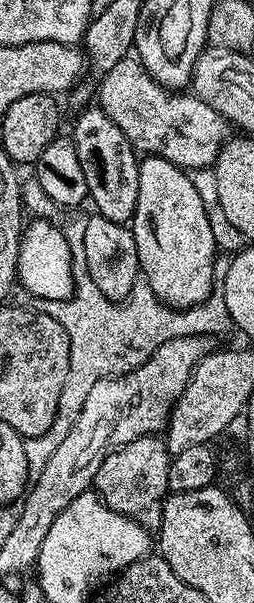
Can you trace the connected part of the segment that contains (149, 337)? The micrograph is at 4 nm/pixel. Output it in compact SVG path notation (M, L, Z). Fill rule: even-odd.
M82 225L65 226L66 240L70 242L72 254L72 275L74 276L74 296L67 301L43 301L40 308L43 313L52 315L64 327L70 340L70 370L64 383L64 391L60 395L58 417L49 434L37 442L26 446L31 474L42 472L46 458L54 447L64 439L64 435L78 418L84 399L88 399L88 391L100 383L105 377L119 377L121 373L140 367L162 343L168 339L181 337L212 337L218 333L231 332L232 322L228 315L228 307L224 303L221 291L210 294L210 298L201 305L193 305L190 309L177 309L166 305L152 291L152 287L144 279L139 279L123 301L109 301L92 283L86 270L86 260L82 254Z

